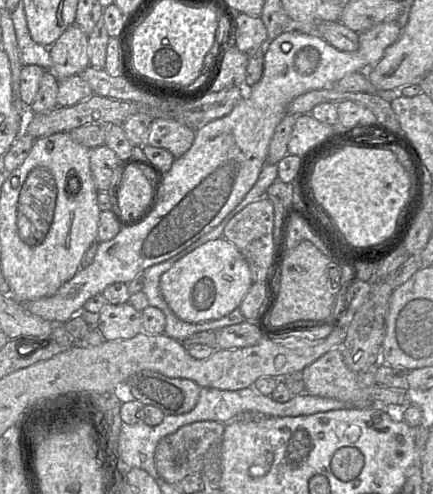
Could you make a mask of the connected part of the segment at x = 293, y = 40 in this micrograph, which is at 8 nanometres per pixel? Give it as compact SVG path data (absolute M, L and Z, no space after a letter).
M397 21L385 22L372 29L358 33L359 48L354 52L342 52L320 36L286 30L264 48L264 69L261 79L252 87L244 89L244 96L230 113L213 120L195 131L191 147L175 158L170 170L164 175L156 200L150 211L135 225L121 227L119 233L109 241L98 243L92 263L80 268L72 279L65 282L51 297L21 302L31 313L49 321L66 323L84 309L84 304L93 296L102 294L114 283L128 284L148 267L163 262L198 240L215 228L245 197L255 184L266 163L268 147L276 126L286 114L286 106L296 97L309 91L331 88L331 85L350 73L366 73L383 57L385 50L400 37Z

